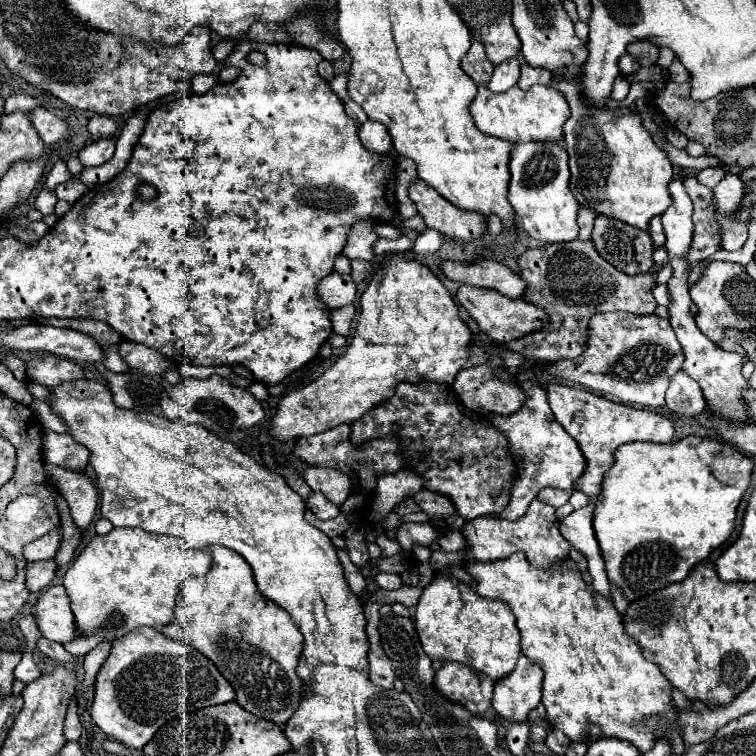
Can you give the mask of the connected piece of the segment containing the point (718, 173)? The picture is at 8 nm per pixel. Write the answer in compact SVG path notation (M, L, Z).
M704 169L704 171L700 171L696 177L698 177L698 181L700 181L702 185L706 185L706 187L716 187L716 185L722 181L722 177L724 177L724 169Z

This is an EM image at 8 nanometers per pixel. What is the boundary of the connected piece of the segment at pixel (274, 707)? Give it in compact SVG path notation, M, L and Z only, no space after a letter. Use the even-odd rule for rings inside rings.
M210 545L212 553L212 567L206 575L188 577L178 591L178 603L176 603L176 619L182 627L184 644L190 644L200 653L204 653L224 675L224 679L234 687L236 691L236 703L242 705L252 715L258 715L262 719L268 719L272 723L286 723L294 711L298 709L298 703L302 701L304 683L296 675L298 659L302 653L302 633L298 631L292 617L286 615L282 607L276 607L270 599L264 599L256 587L252 567L232 549Z

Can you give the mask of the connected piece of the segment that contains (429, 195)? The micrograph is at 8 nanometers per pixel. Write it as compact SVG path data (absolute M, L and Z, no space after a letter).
M422 179L410 183L408 197L414 201L426 227L430 229L462 241L478 241L486 231L486 219L482 215L454 207Z

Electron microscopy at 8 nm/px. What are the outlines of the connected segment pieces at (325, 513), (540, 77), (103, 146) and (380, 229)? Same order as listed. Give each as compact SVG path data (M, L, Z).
M312 493L306 499L306 507L314 513L316 519L322 519L322 521L328 521L340 515L340 509L334 503L330 503L322 493Z
M522 65L522 73L518 79L518 87L520 89L530 89L532 85L548 85L552 79L552 73L546 69L538 69L538 67L530 67L530 65Z
M110 137L110 139L100 139L100 141L94 141L90 145L86 145L78 159L84 167L96 167L96 165L102 165L106 163L112 155L114 155L114 149L116 149L116 139Z
M377 223L374 225L374 231L379 237L391 240L397 240L402 235L401 231L390 223Z

